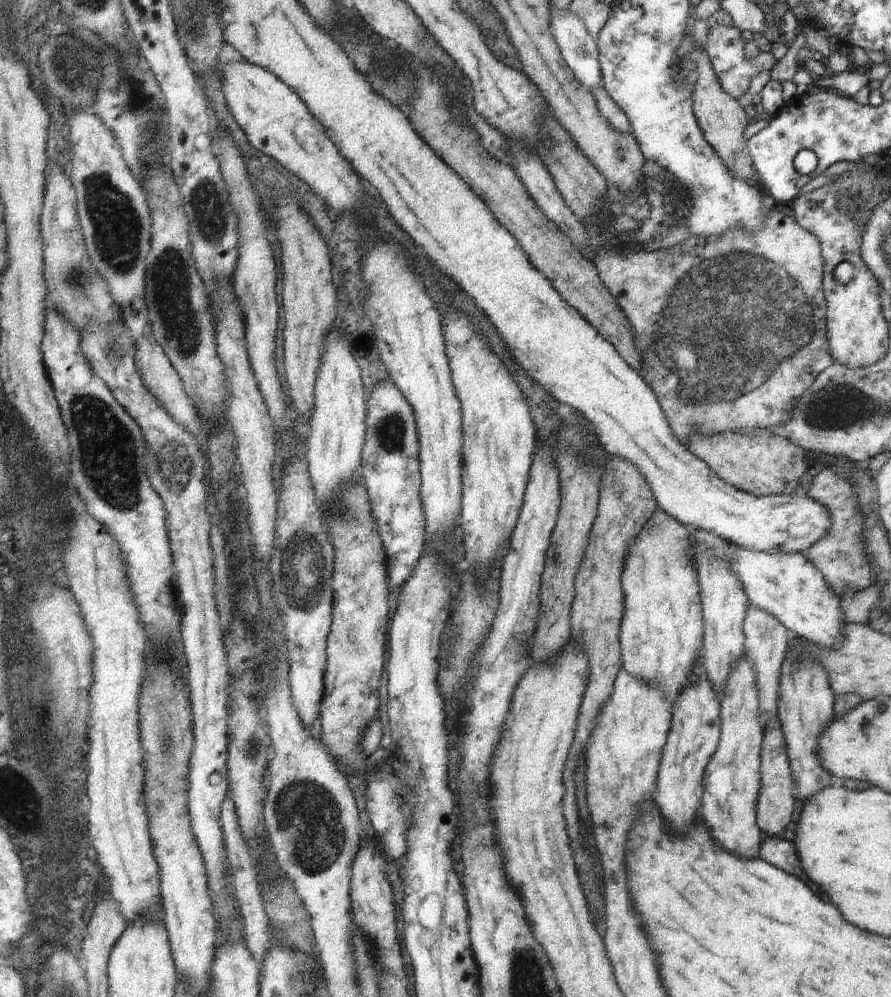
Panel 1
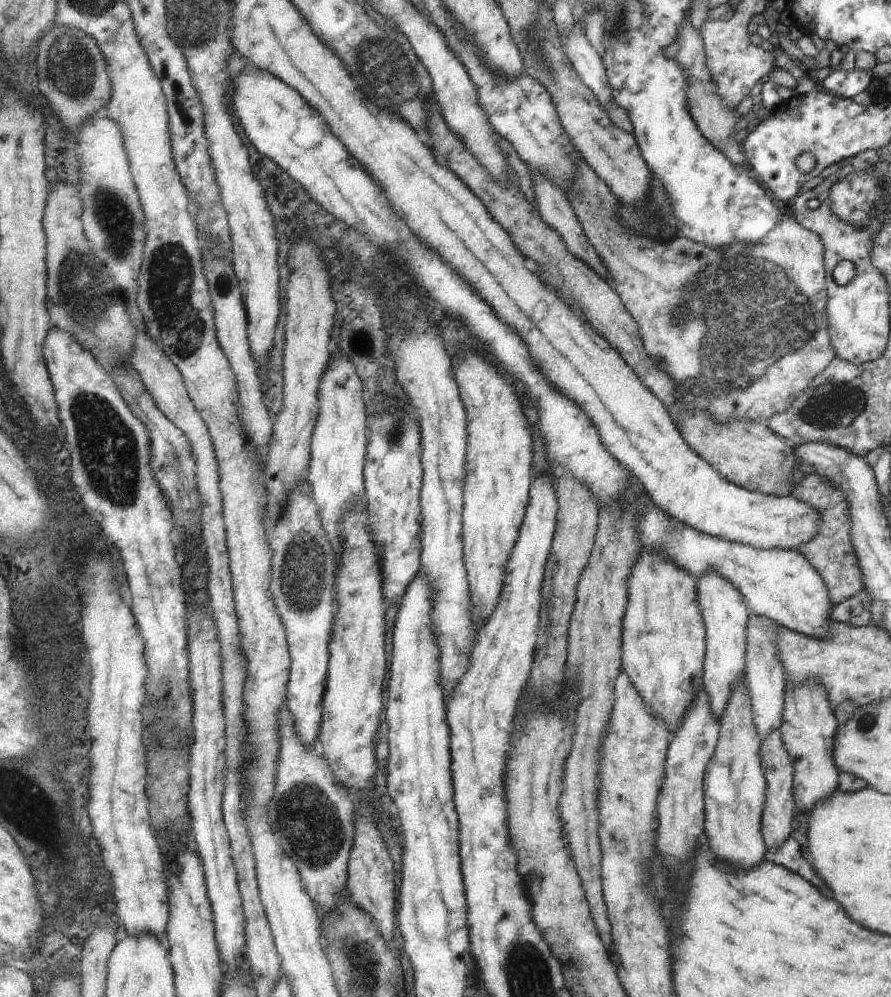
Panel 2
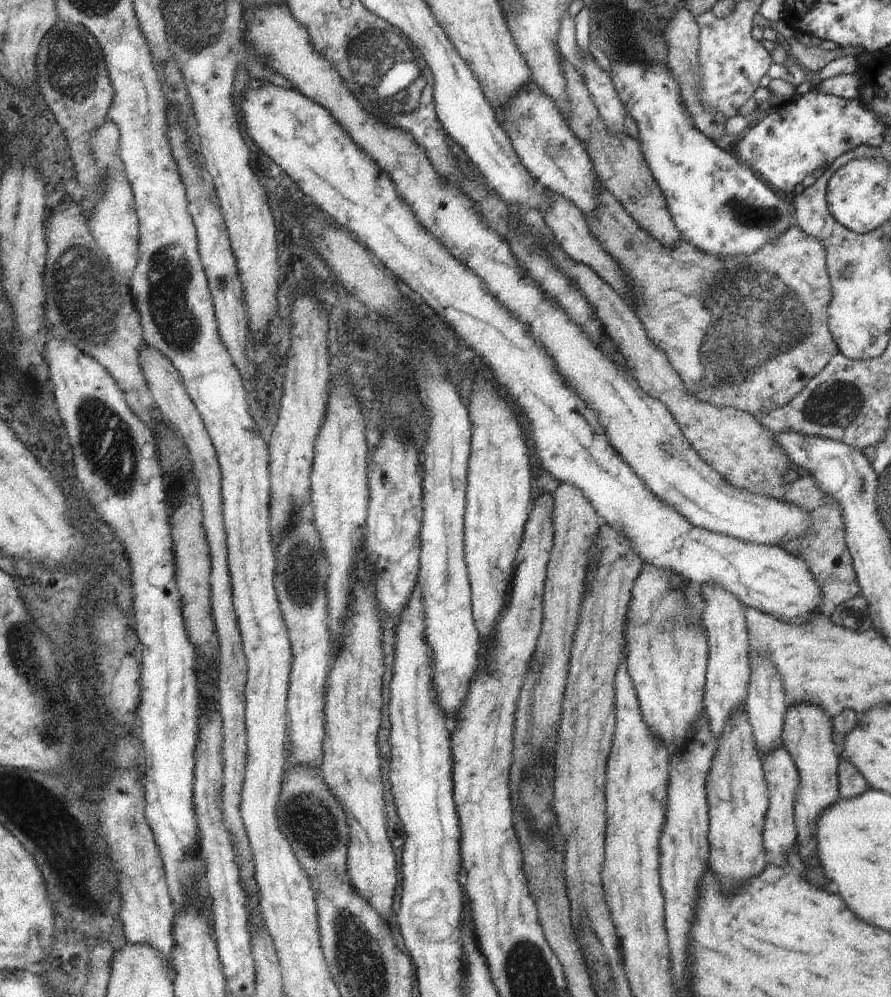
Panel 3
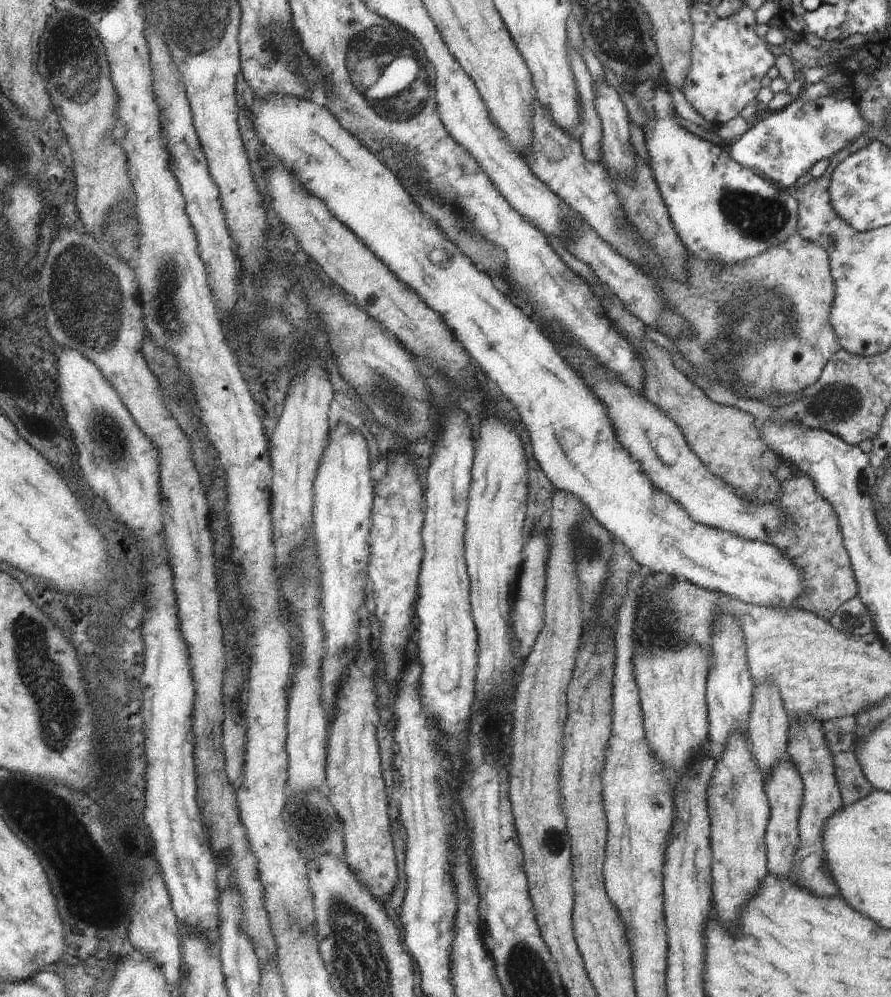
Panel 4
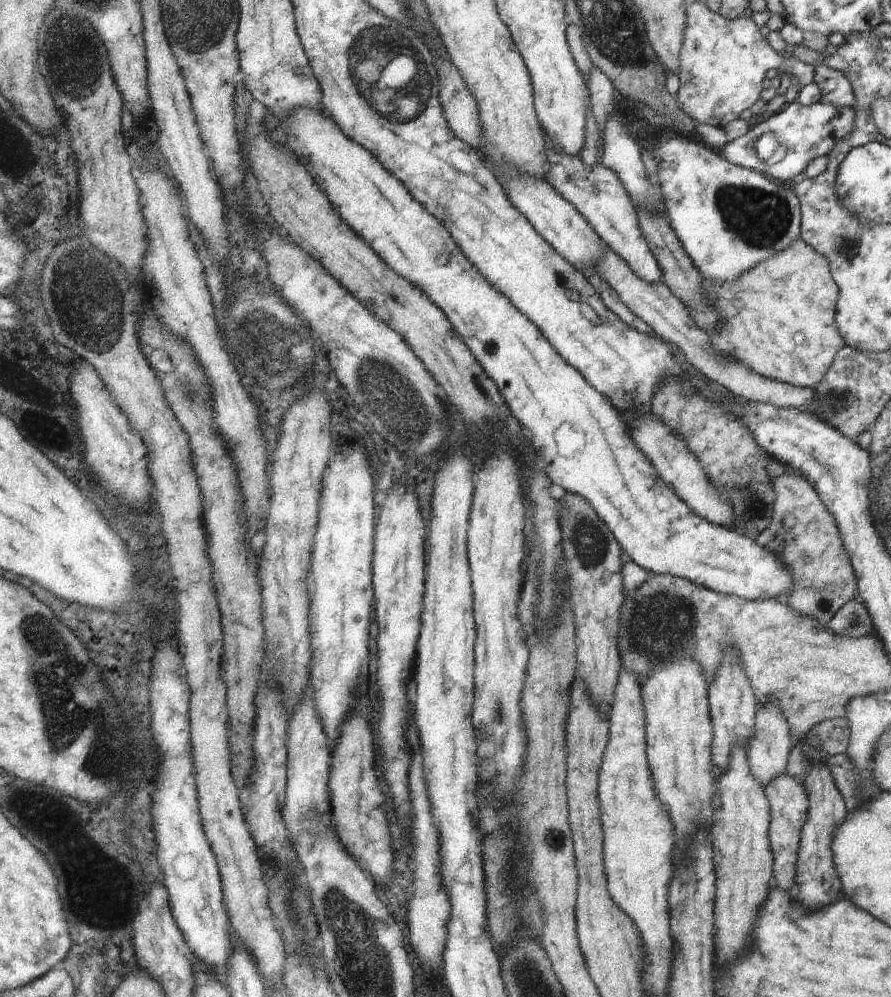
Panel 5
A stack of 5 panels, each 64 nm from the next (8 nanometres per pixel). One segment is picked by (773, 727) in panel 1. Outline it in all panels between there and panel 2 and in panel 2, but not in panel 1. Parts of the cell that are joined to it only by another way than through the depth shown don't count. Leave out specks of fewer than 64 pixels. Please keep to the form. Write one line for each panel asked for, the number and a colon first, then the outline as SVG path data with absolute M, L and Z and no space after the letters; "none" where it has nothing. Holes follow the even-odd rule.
2: M779 732L769 734L759 748L761 758L761 772L765 778L765 806L761 810L761 838L767 850L781 848L791 836L791 820L795 818L795 802L793 802L793 762L789 760L789 754L783 746L783 740Z

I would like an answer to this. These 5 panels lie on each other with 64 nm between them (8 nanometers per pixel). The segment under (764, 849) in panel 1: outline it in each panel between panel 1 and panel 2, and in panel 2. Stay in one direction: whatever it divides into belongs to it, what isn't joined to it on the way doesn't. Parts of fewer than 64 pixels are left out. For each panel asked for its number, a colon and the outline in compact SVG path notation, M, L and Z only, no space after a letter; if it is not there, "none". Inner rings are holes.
2: M789 838L777 850L767 850L765 852L765 862L773 862L777 866L783 866L783 868L799 874L803 880L807 880L809 884L813 884L817 890L825 890L823 888L823 880L813 872L811 864L807 862L807 858L801 852L801 846L793 838Z

